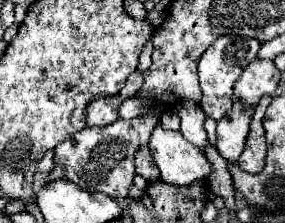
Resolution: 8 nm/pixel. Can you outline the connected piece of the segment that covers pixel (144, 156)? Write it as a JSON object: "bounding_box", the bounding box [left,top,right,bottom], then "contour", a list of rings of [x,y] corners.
{"bounding_box":[135,145,159,181],"contour":[[[147,145],[139,147],[139,153],[135,153],[135,169],[141,177],[145,177],[145,181],[155,181],[159,177],[159,169],[155,167]]]}

